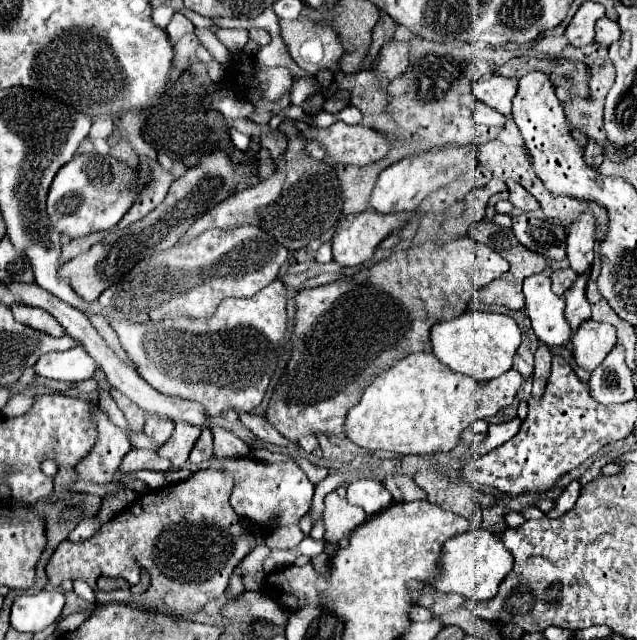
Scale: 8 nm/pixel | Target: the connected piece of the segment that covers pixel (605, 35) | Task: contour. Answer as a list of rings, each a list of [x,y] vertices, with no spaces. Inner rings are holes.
[[[603,16],[599,22],[597,22],[597,26],[595,26],[595,42],[599,44],[599,46],[611,46],[615,40],[619,40],[619,36],[621,36],[621,30],[619,30],[619,24],[617,22],[613,22],[613,20],[609,20],[607,16]]]

